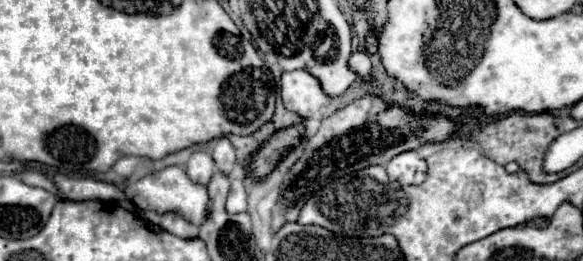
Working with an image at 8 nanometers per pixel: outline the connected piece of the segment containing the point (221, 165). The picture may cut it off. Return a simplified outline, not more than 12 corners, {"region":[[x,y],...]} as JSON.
{"region":[[228,137],[218,139],[212,157],[224,175],[236,165]]}

